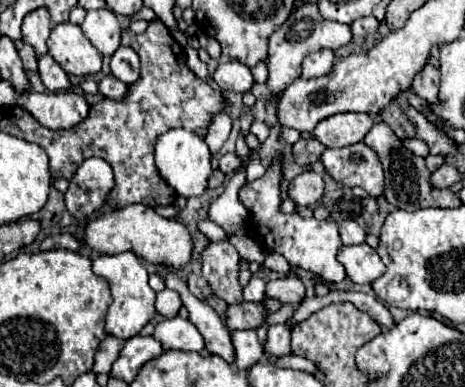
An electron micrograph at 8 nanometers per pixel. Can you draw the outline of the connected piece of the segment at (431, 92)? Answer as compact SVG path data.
M430 63L414 77L412 81L412 89L418 97L426 99L428 103L436 103L438 93L440 93L440 71L436 67L432 67Z

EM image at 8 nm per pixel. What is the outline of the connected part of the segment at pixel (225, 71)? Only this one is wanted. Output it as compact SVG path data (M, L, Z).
M238 61L220 63L218 69L214 71L214 81L218 83L220 89L238 91L238 93L246 93L254 85L250 69Z

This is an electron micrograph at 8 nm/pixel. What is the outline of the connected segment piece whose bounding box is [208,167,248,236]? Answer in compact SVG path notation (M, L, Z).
M240 167L226 185L226 191L216 201L212 201L208 209L208 219L221 226L228 236L243 229L248 223L248 211L238 201L238 191L244 183L246 183L246 167Z

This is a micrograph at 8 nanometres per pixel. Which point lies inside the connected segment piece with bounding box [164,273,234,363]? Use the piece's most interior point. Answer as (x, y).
(217, 338)

